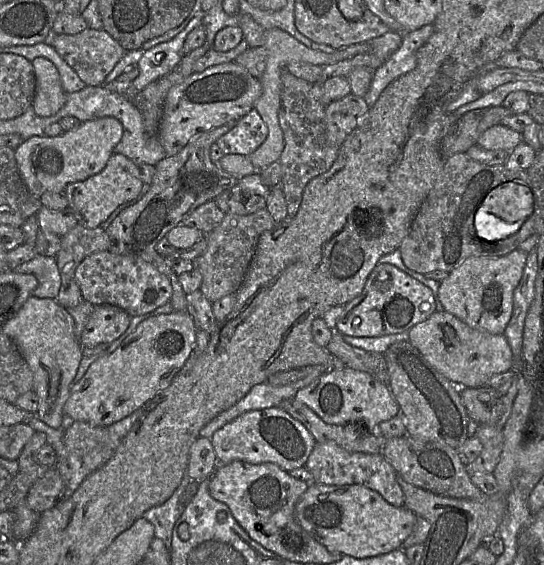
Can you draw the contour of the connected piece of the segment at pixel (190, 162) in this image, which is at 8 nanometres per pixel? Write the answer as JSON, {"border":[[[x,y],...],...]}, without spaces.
{"border":[[[236,121],[199,133],[177,154],[166,156],[155,165],[155,174],[147,193],[134,205],[124,209],[107,227],[106,233],[112,247],[108,250],[116,254],[138,256],[154,265],[165,274],[172,285],[171,304],[174,311],[186,311],[186,295],[171,268],[170,261],[164,259],[156,250],[157,243],[174,227],[180,225],[200,205],[214,199],[232,187],[243,176],[235,176],[217,166],[210,157],[212,144],[226,134]]]}

